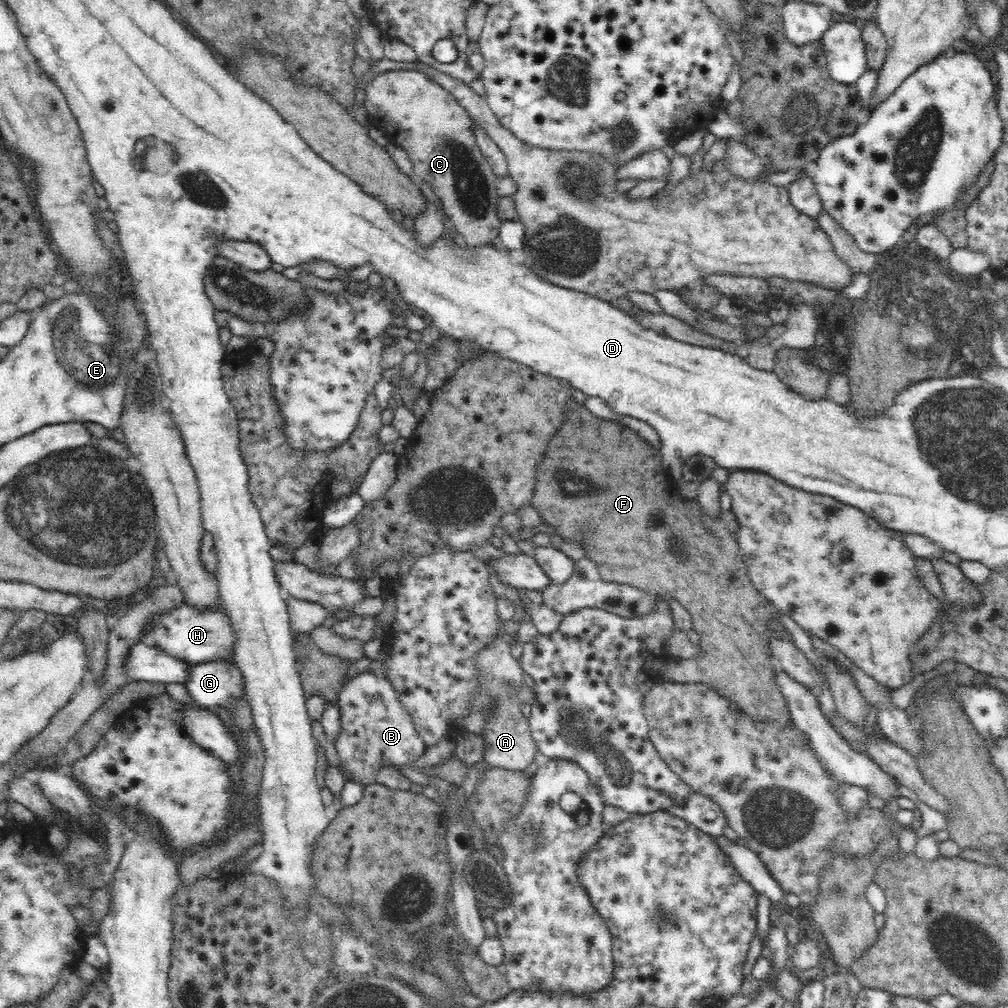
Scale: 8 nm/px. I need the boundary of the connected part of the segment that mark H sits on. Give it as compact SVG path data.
M183 603L179 608L154 619L155 647L169 656L180 658L190 665L210 663L227 655L235 648L236 632L223 608L199 610Z

